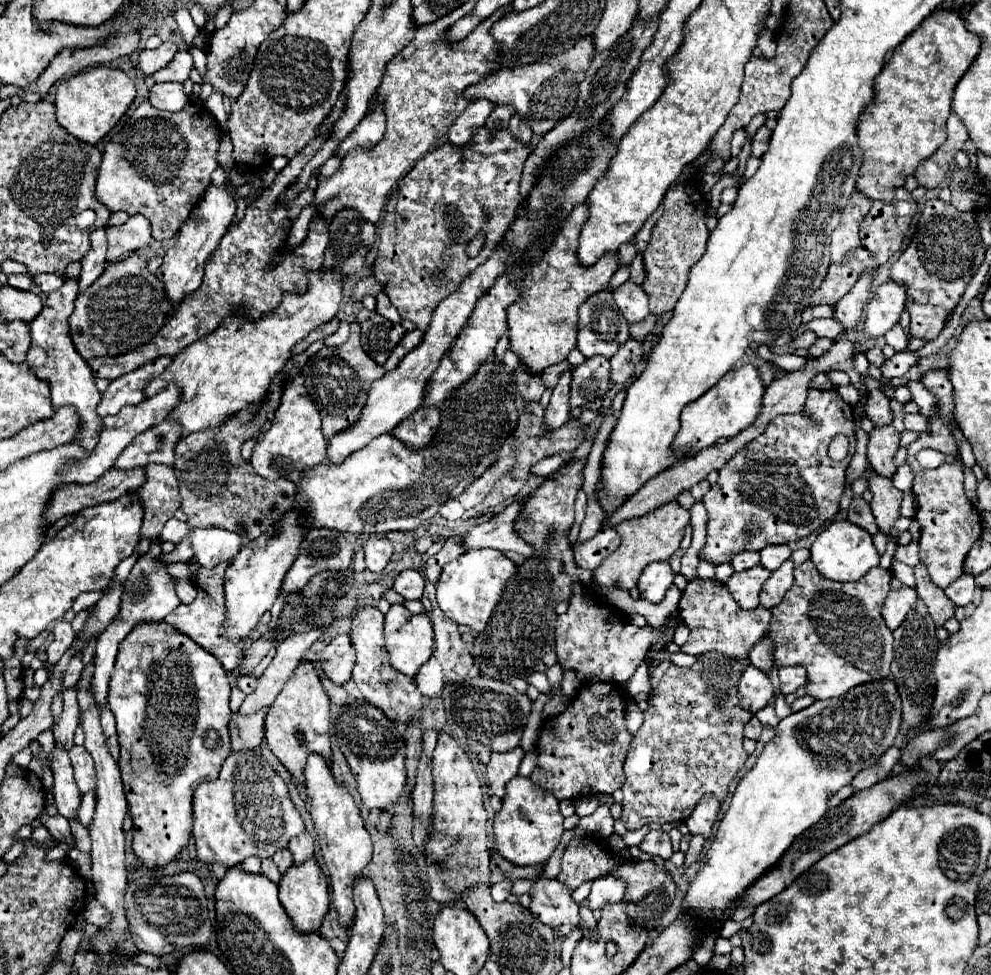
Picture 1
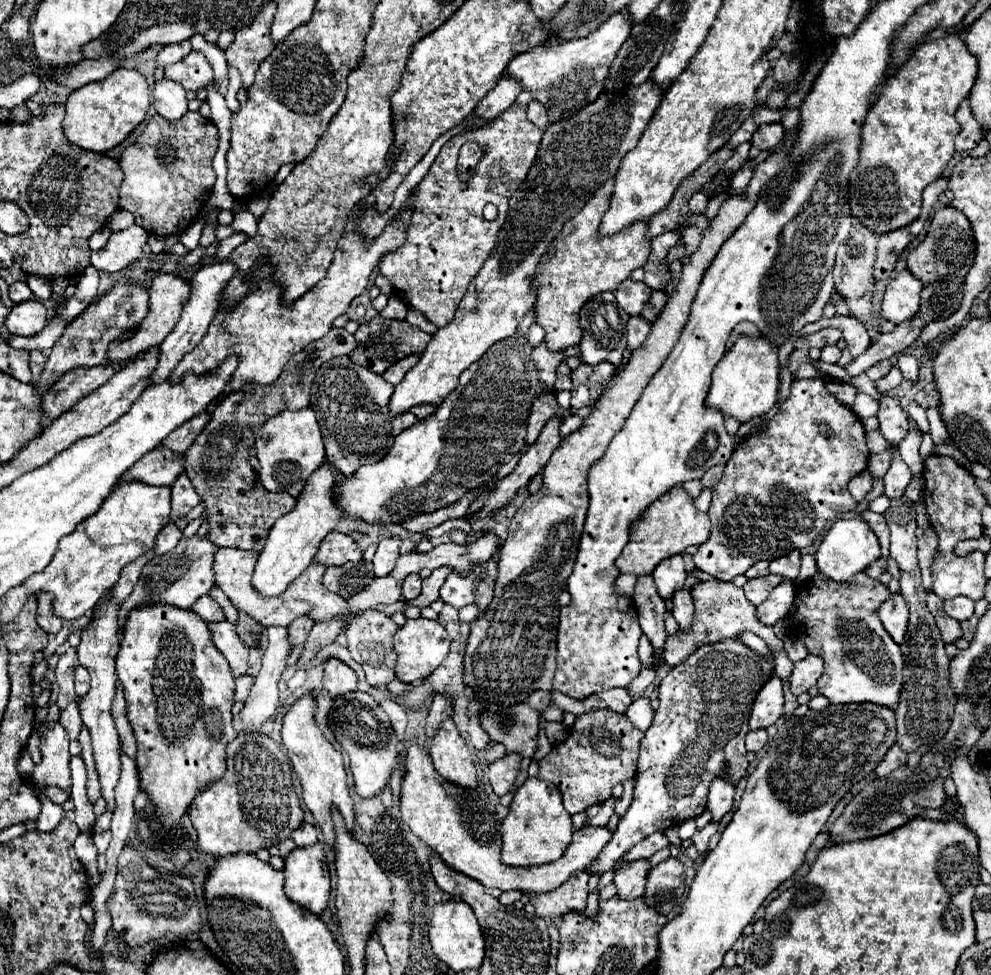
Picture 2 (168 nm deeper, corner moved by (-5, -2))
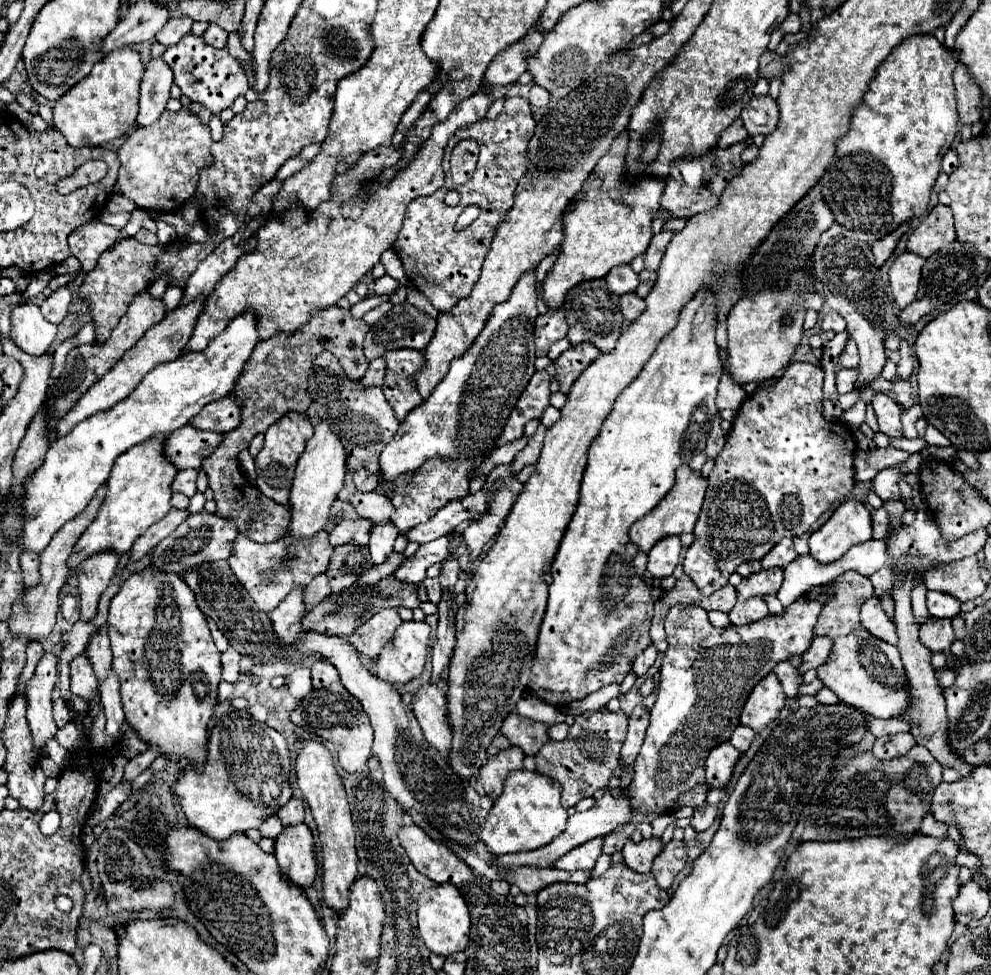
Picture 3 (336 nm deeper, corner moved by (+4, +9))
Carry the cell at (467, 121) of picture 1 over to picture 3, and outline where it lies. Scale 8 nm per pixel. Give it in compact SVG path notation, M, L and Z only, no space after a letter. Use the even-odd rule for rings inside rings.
M540 23L534 25L530 29L530 33L526 33L524 39L520 39L518 43L510 45L508 49L504 49L496 55L496 59L486 69L484 87L488 87L488 89L508 87L518 81L518 77L528 69L526 67L528 55L532 55L532 51L538 49L536 45L540 45L540 41L542 41L540 29L542 29Z

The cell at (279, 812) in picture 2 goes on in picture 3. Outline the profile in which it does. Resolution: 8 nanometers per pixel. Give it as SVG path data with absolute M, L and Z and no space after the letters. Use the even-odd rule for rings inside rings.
M234 709L228 715L220 717L220 721L212 729L212 735L208 741L206 769L200 775L196 775L192 769L182 771L174 791L178 795L182 811L186 813L188 825L198 831L204 831L210 839L222 841L234 833L246 833L248 829L260 829L260 825L268 817L276 815L290 801L292 797L290 765L292 763L290 763L288 745L284 737L272 727L252 721L252 717L246 711Z

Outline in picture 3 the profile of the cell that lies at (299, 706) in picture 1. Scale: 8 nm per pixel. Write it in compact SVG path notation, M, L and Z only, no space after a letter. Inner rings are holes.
M302 739L302 751L296 757L296 777L298 787L304 793L304 799L312 811L312 817L318 827L318 837L322 843L322 869L324 869L324 901L340 913L340 909L346 909L348 905L348 889L358 877L356 867L356 847L354 847L354 827L352 827L352 813L350 805L344 793L344 785L340 775L334 769L330 751L320 743L312 739Z

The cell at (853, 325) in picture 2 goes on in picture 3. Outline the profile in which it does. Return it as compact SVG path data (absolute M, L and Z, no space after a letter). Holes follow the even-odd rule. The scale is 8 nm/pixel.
M852 337L848 339L844 353L840 355L840 365L842 367L856 367L858 365L858 349L856 349L856 341L852 341Z

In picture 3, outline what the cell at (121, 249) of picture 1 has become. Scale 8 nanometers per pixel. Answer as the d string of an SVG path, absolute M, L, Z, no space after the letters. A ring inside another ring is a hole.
M92 219L84 223L80 229L72 231L68 237L68 245L72 255L82 263L84 271L90 271L96 267L98 257L112 249L118 239L122 237L122 231L118 227L106 225L100 219Z

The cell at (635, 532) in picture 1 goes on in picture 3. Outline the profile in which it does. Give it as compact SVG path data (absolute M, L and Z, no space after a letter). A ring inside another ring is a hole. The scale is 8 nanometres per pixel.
M682 465L680 469L676 469L676 483L674 487L668 491L668 495L656 505L656 509L652 509L652 513L648 513L646 517L642 517L640 521L636 521L630 527L630 541L644 553L648 553L660 539L670 537L670 535L682 535L682 533L692 533L698 513L702 509L702 501L704 501L704 493L706 493L706 485L708 481L700 477L700 473L694 473L692 469L688 469L686 465Z

